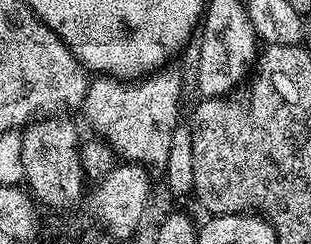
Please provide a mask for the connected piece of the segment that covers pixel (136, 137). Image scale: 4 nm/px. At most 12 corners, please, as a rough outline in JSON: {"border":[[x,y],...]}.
{"border":[[94,75],[79,109],[122,161],[164,173],[181,76]]}

